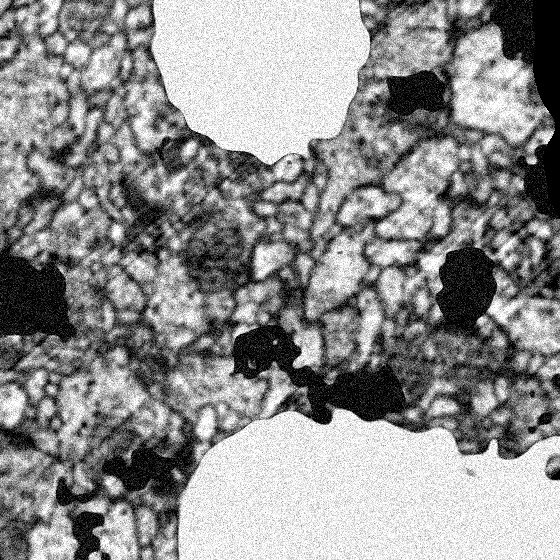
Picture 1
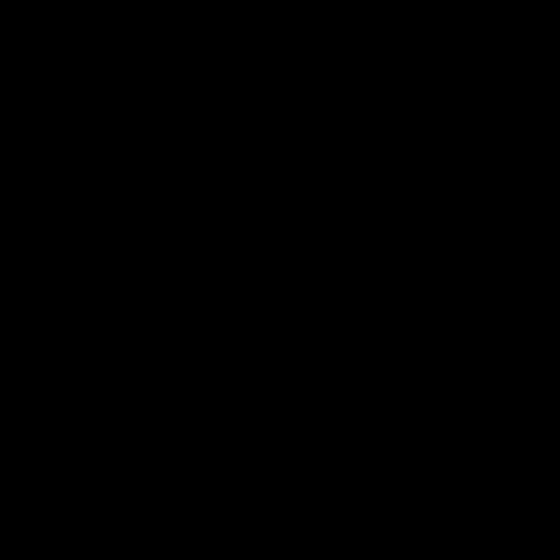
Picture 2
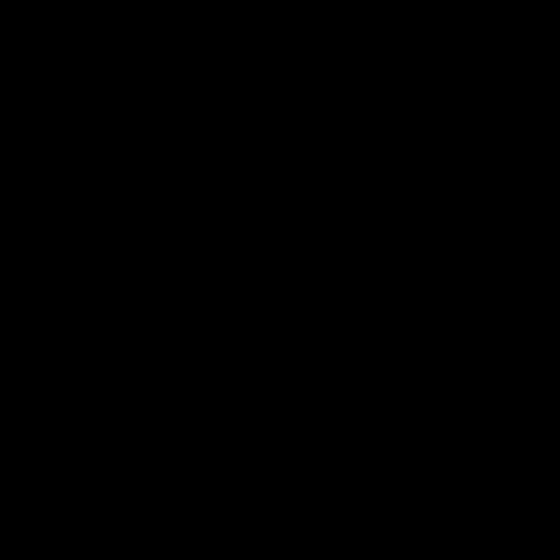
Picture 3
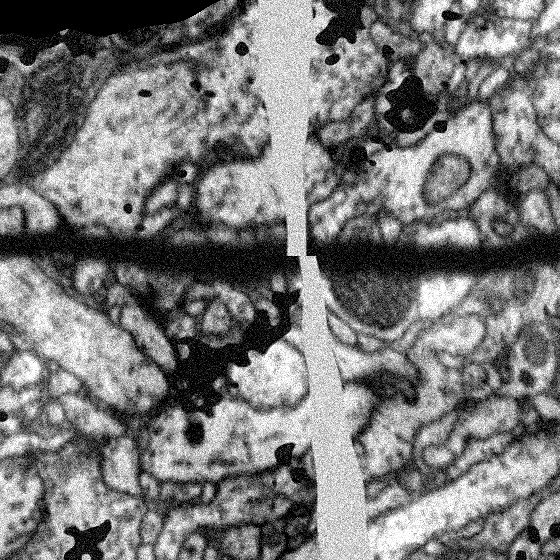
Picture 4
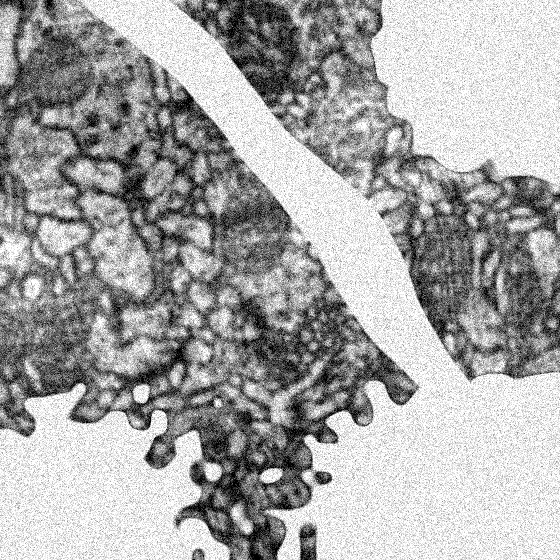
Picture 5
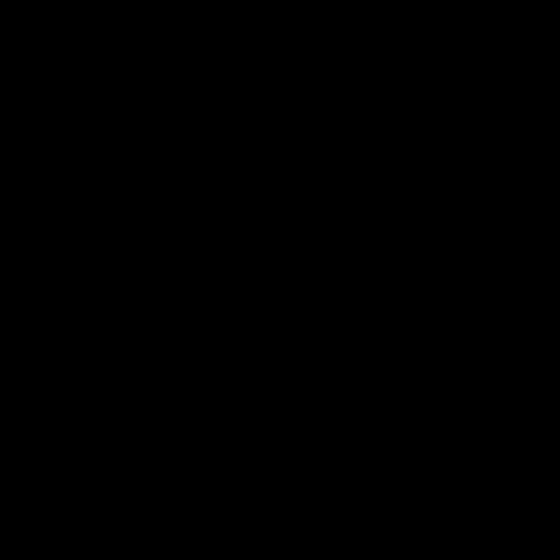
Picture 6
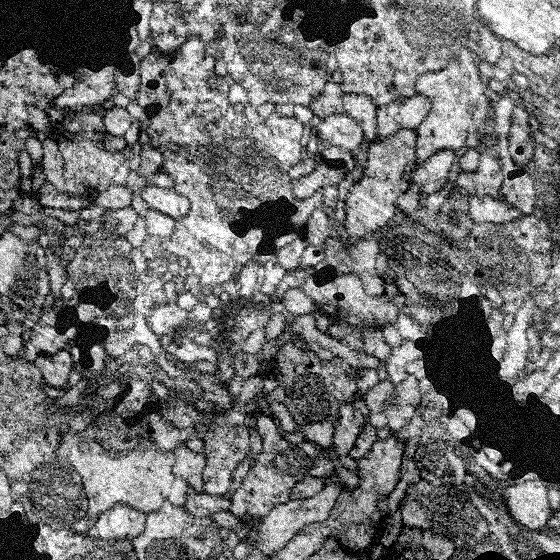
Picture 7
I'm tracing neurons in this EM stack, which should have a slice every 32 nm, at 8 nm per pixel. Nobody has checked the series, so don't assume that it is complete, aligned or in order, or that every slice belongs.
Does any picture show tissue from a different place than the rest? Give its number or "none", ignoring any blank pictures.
4

